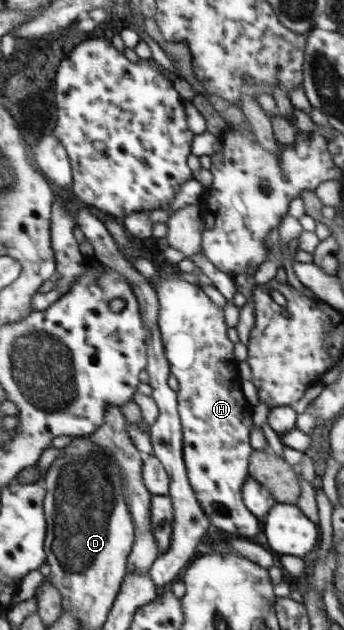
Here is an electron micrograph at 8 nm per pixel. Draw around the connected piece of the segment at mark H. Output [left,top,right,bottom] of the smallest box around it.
[153,274,260,540]

